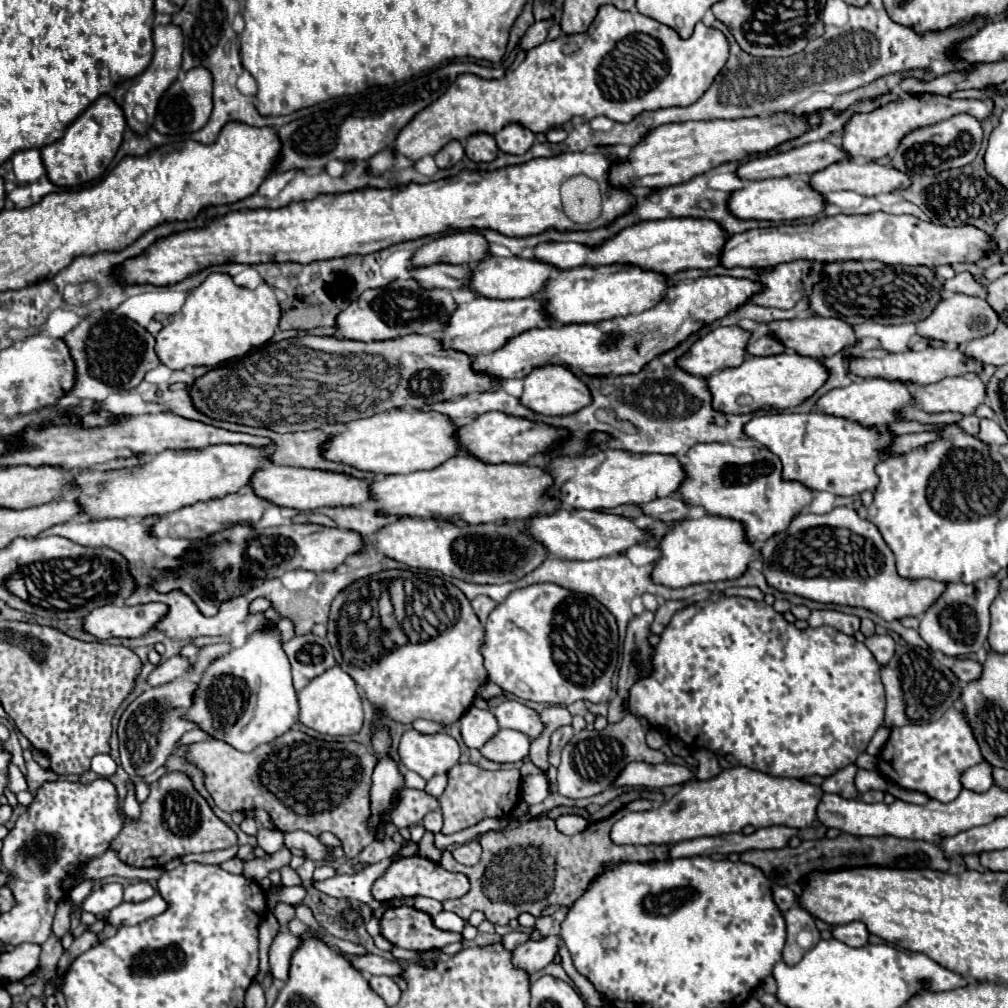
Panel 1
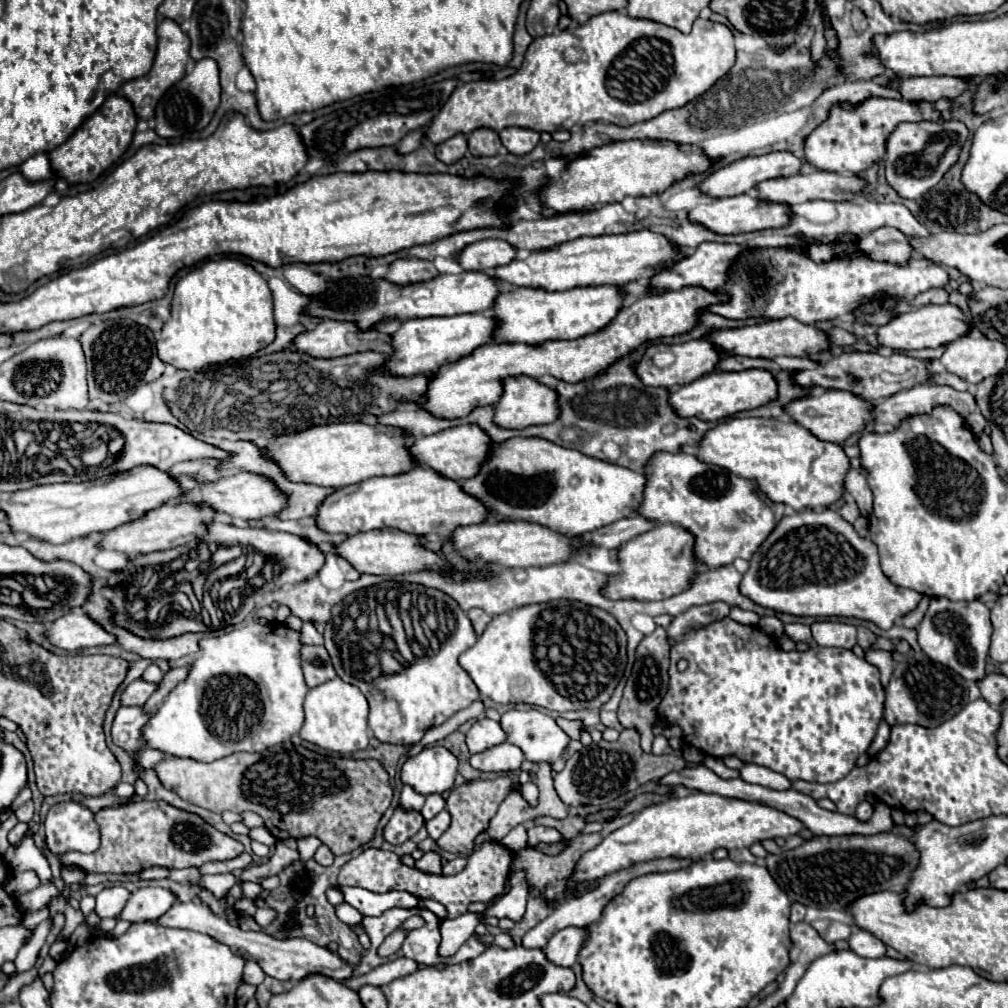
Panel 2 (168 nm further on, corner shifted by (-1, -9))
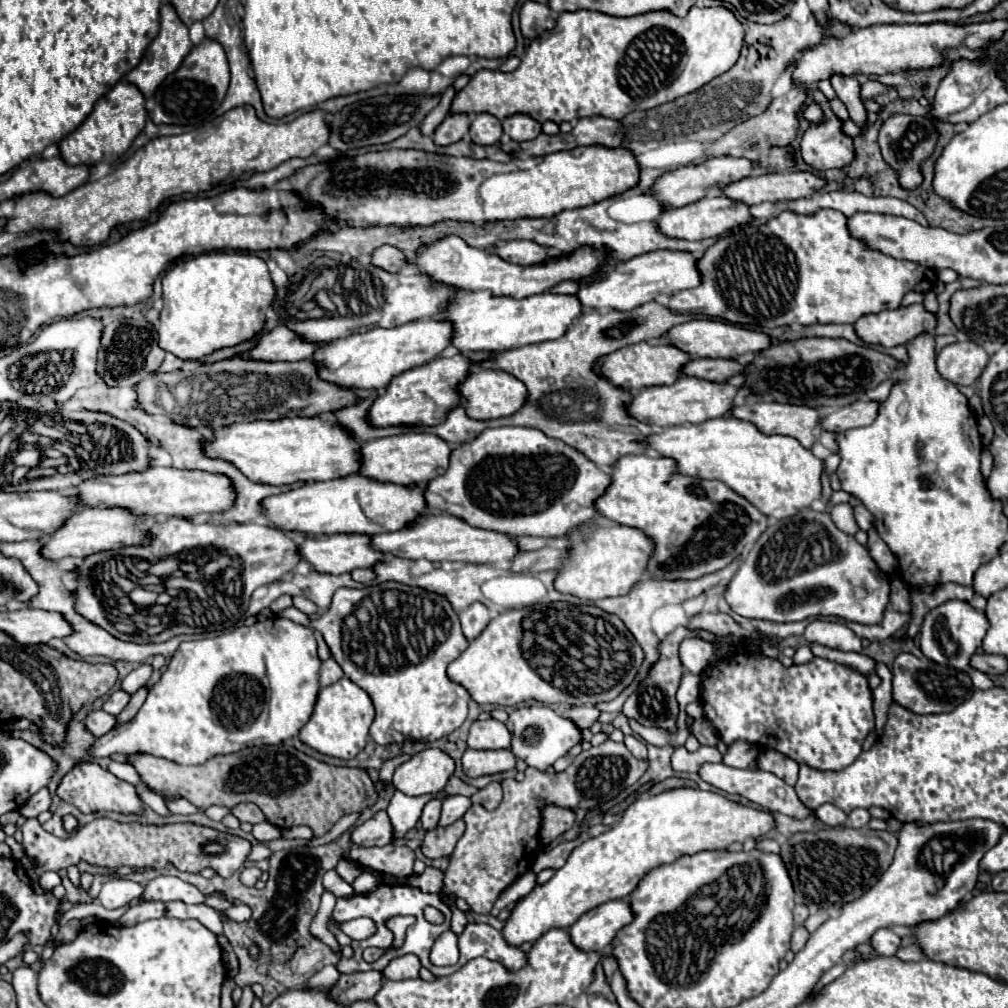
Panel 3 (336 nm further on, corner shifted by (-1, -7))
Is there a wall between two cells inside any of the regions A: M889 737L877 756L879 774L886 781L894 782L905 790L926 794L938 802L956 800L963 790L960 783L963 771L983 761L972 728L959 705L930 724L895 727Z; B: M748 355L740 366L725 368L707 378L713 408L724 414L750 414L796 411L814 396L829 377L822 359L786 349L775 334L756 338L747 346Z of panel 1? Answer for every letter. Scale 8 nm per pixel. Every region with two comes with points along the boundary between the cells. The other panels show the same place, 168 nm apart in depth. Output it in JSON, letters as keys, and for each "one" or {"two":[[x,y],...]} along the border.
{"A":"one","B":{"two":[[787,350],[773,355],[748,355]]}}

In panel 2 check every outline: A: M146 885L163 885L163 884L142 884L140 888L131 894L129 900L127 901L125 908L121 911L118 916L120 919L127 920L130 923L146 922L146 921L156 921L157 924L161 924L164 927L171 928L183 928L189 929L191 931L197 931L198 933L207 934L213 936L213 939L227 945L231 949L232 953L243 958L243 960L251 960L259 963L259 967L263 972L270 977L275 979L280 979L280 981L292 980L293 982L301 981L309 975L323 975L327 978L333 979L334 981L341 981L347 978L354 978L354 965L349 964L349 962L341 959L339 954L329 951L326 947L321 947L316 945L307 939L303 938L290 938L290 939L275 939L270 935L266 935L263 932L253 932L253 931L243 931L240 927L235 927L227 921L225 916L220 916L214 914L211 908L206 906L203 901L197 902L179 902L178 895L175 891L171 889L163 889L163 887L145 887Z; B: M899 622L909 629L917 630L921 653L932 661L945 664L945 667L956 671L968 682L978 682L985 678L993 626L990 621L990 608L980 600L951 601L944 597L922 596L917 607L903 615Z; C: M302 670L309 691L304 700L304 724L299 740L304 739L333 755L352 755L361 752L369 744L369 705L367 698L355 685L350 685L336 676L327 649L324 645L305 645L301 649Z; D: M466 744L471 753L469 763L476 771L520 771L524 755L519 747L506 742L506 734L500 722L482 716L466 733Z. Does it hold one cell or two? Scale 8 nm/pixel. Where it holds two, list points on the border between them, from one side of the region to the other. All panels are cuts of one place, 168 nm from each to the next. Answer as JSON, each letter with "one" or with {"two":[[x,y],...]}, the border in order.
{"A":{"two":[[178,902],[175,902],[155,920]]},"B":{"two":[[931,598],[924,613],[916,628]]},"C":{"two":[[336,676],[322,682],[309,689]]},"D":{"two":[[505,742],[503,741],[480,752],[471,754]]}}

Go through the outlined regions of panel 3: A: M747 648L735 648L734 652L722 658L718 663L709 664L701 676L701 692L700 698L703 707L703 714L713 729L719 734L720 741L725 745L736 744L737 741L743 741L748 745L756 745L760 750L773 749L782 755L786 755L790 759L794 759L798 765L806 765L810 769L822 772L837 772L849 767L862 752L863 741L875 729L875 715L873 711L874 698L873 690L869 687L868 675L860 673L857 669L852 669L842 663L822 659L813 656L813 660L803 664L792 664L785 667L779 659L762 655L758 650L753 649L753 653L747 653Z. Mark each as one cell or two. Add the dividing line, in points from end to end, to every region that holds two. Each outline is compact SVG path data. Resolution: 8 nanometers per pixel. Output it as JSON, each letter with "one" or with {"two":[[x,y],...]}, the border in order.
{"A":"one"}

